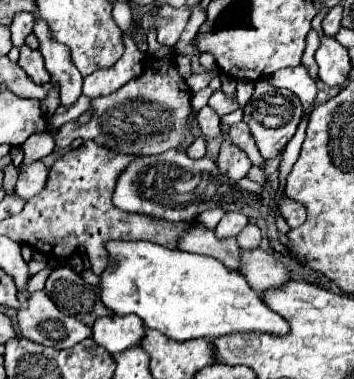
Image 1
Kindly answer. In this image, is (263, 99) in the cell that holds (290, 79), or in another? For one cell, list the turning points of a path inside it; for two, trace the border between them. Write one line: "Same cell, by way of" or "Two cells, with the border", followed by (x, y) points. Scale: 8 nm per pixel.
Two cells, with the border (268, 80), (271, 85), (280, 86), (280, 88), (289, 89), (289, 91), (295, 93), (303, 104), (304, 114)

